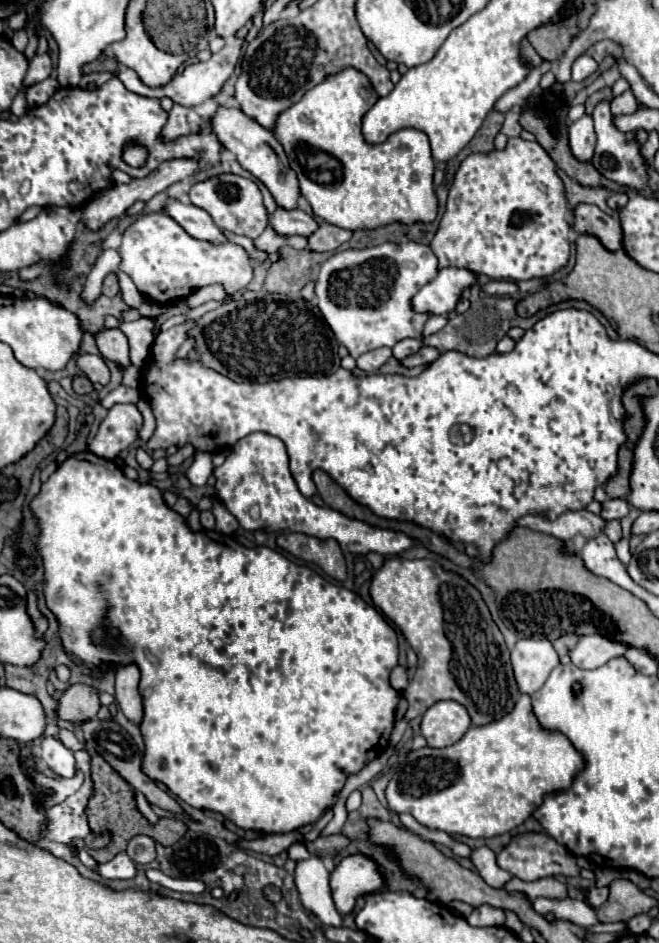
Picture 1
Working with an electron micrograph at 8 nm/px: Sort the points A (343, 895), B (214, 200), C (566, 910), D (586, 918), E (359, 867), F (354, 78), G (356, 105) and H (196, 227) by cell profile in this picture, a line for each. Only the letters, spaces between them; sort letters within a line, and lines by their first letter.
A E
B
C D
F G
H

